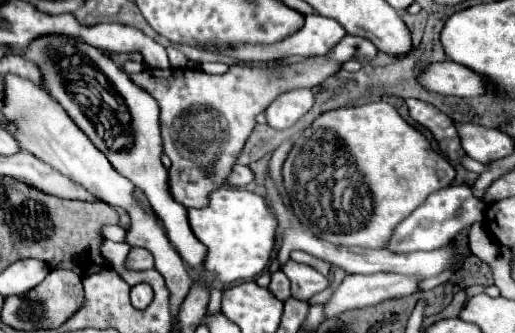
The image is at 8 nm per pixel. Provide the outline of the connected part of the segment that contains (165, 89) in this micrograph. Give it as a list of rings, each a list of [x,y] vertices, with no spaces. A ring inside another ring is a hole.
[[[347,34],[333,50],[327,60],[309,58],[301,64],[283,68],[281,72],[265,72],[251,68],[229,68],[223,76],[211,76],[189,68],[145,68],[139,74],[129,74],[131,80],[149,92],[159,104],[159,128],[163,138],[163,152],[171,158],[169,168],[169,190],[171,196],[185,208],[201,208],[207,204],[209,192],[223,186],[235,164],[245,140],[249,138],[255,116],[285,90],[311,88],[311,82],[323,82],[323,78],[339,70],[339,62],[357,60],[361,64],[371,62],[377,56],[377,48],[371,40]],[[201,130],[201,134],[199,134]],[[231,130],[231,136],[229,136]]]

